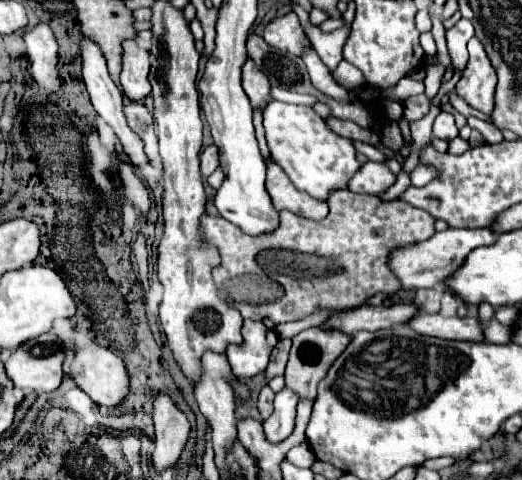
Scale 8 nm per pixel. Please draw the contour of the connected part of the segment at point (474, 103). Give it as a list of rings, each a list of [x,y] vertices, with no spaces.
[[[473,37],[469,41],[469,61],[467,67],[455,87],[457,95],[465,99],[471,107],[493,113],[495,109],[495,85],[497,85],[497,73],[481,47],[481,41]]]

